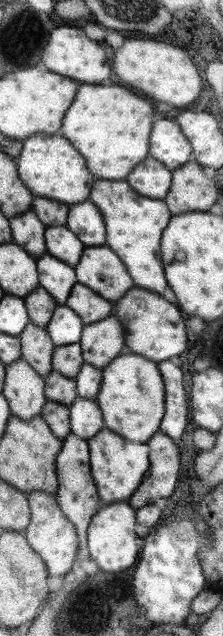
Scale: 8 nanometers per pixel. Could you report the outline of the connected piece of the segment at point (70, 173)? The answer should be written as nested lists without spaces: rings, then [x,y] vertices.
[[[37,133],[22,140],[21,143],[21,151],[16,159],[17,174],[33,193],[51,201],[65,203],[68,207],[88,199],[93,177],[85,169],[83,157],[67,143],[67,139],[59,133]]]

